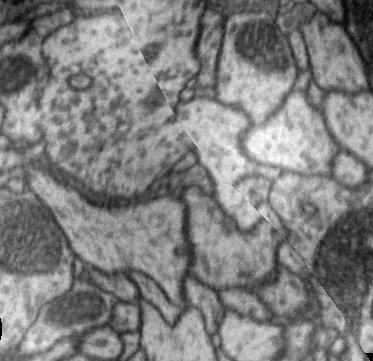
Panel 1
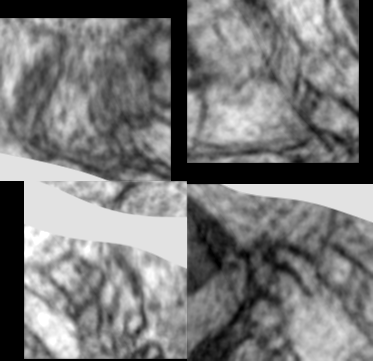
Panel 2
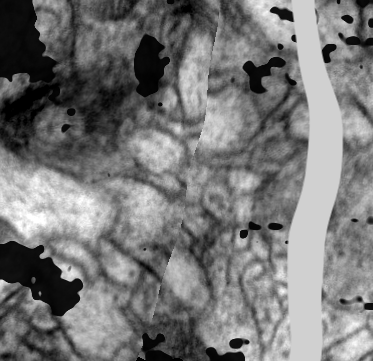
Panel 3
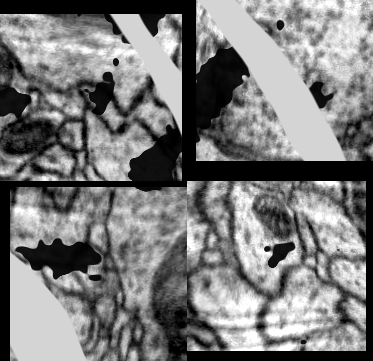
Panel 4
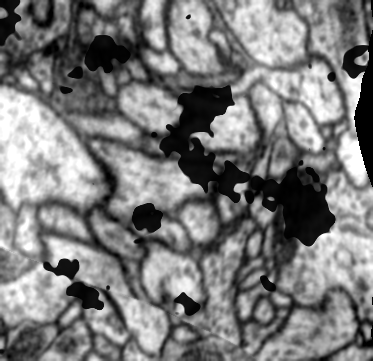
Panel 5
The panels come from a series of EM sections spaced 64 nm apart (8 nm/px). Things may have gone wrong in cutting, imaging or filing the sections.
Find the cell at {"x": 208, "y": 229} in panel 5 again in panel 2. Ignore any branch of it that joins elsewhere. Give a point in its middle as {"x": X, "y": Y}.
{"x": 68, "y": 276}

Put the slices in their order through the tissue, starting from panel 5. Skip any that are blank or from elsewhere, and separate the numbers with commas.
5, 3, 2, 4, 1

